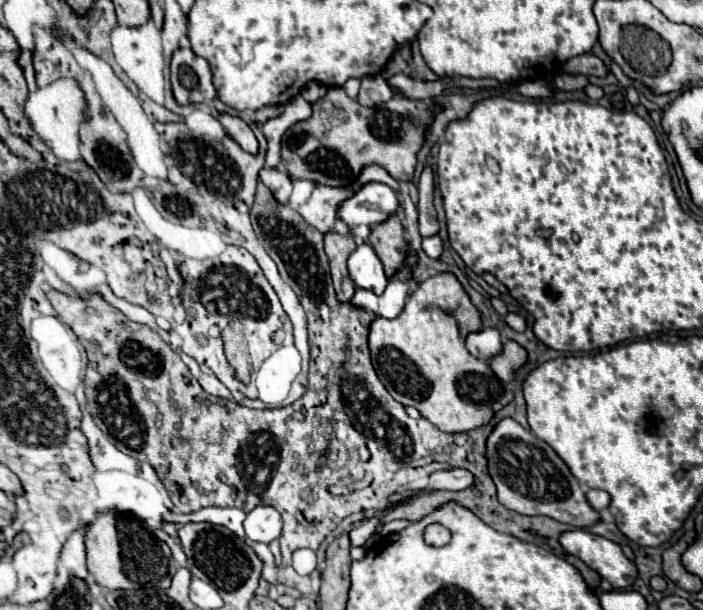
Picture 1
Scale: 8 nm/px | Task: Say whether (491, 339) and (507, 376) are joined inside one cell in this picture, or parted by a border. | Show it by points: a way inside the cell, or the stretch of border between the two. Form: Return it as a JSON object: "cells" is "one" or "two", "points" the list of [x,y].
{"cells":"two","points":[[490,363],[495,356],[502,354],[503,340]]}

